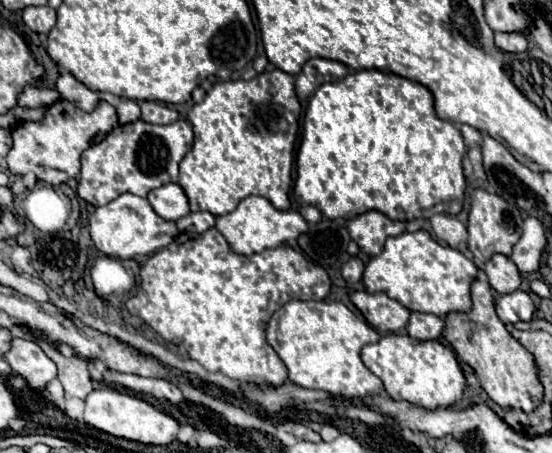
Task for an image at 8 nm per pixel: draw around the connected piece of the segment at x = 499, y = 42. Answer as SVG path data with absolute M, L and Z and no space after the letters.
M495 34L495 46L503 52L525 52L527 50L527 38L521 34Z

